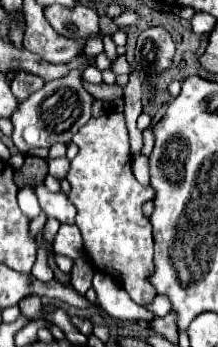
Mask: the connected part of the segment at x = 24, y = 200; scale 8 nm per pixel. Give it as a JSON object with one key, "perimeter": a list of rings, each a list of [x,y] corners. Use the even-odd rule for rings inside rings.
{"perimeter":[[[25,187],[25,189],[19,191],[19,207],[29,219],[35,219],[41,213],[39,201],[35,199],[35,193],[33,193],[31,187]]]}

